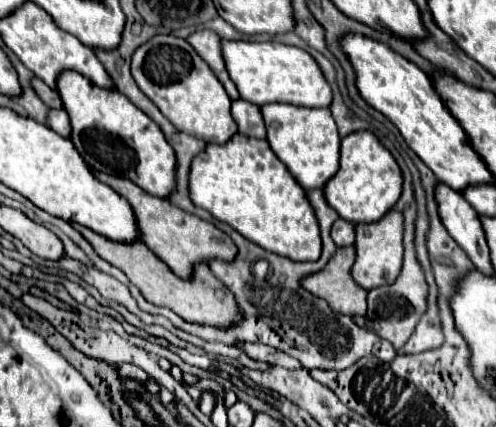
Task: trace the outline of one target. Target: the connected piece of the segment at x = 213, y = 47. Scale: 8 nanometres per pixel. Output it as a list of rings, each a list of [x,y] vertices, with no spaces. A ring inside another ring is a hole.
[[[201,29],[201,31],[195,31],[193,35],[189,35],[187,37],[187,43],[211,67],[211,71],[217,75],[217,79],[225,87],[227,95],[231,97],[231,101],[239,99],[239,93],[235,91],[235,85],[231,85],[231,79],[227,75],[227,69],[223,67],[223,59],[221,59],[221,51],[219,51],[219,43],[221,43],[219,35],[215,35],[209,29]]]

